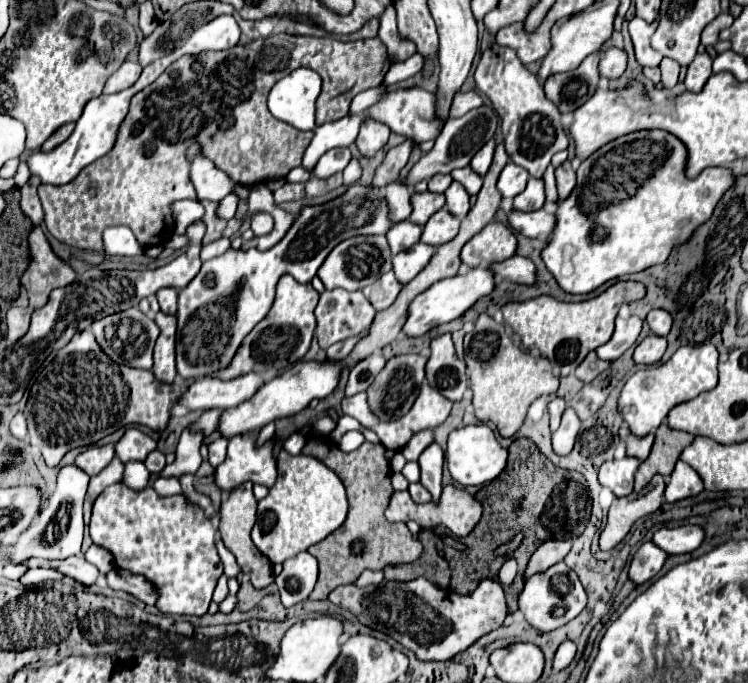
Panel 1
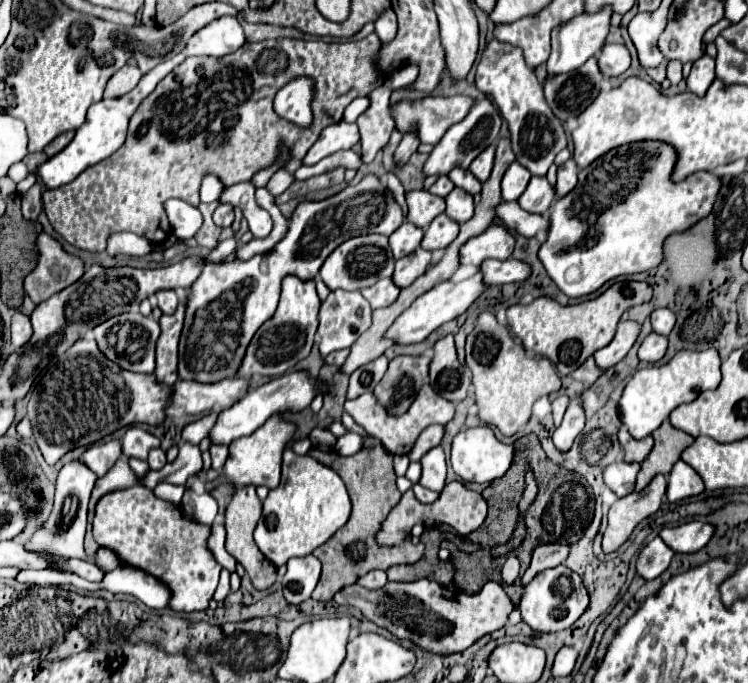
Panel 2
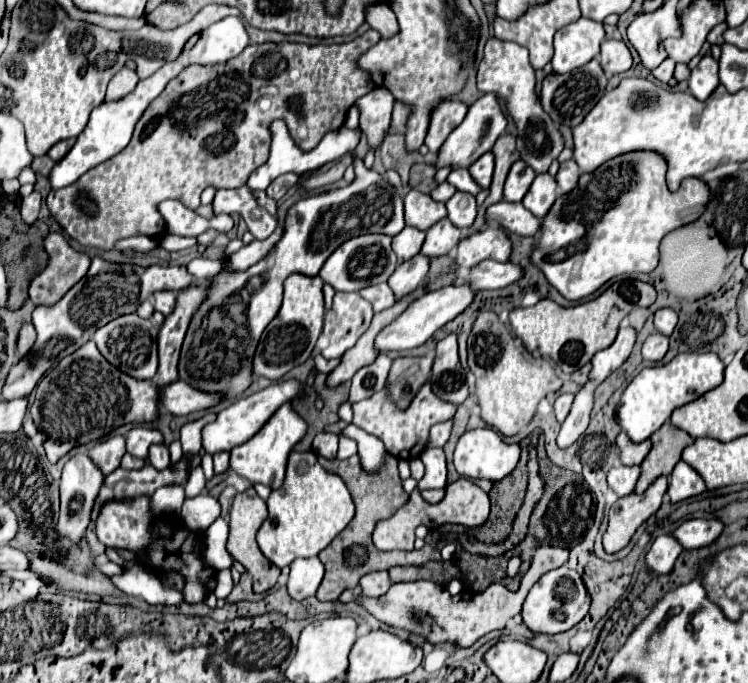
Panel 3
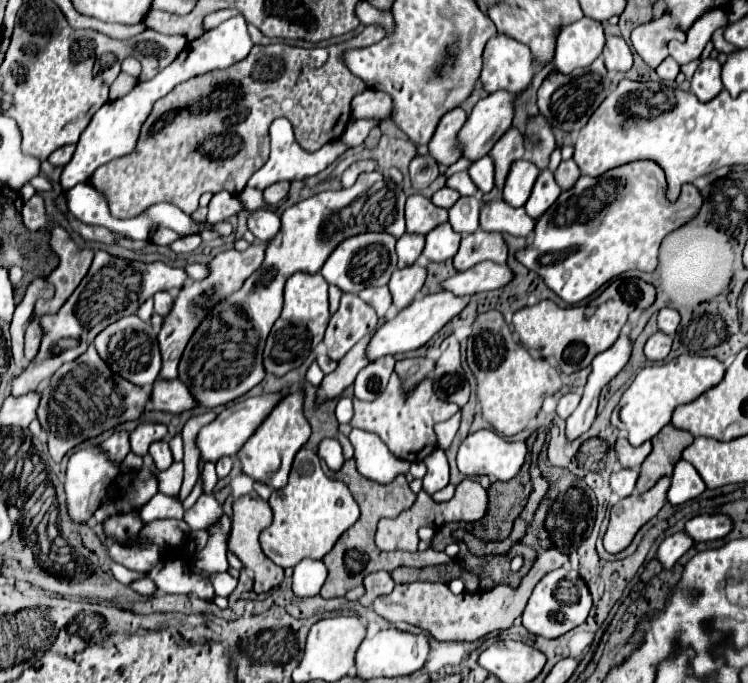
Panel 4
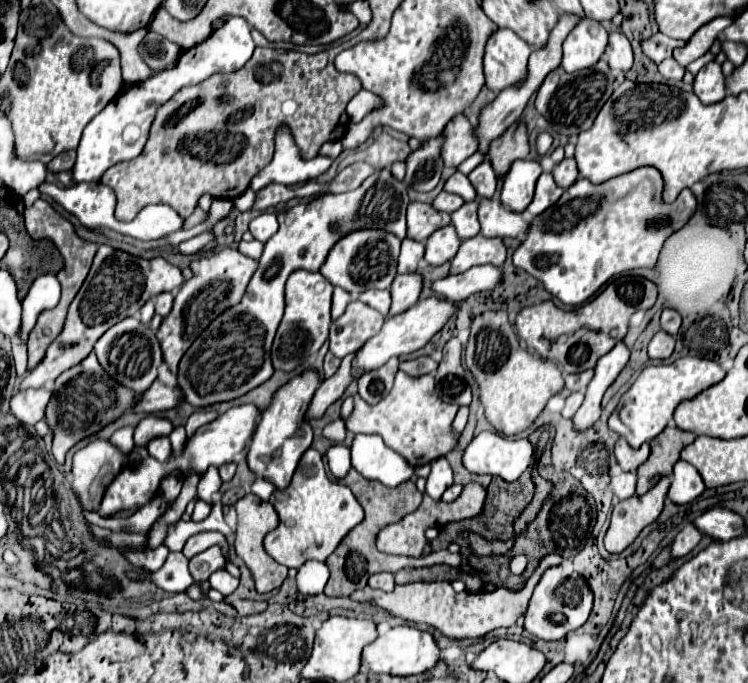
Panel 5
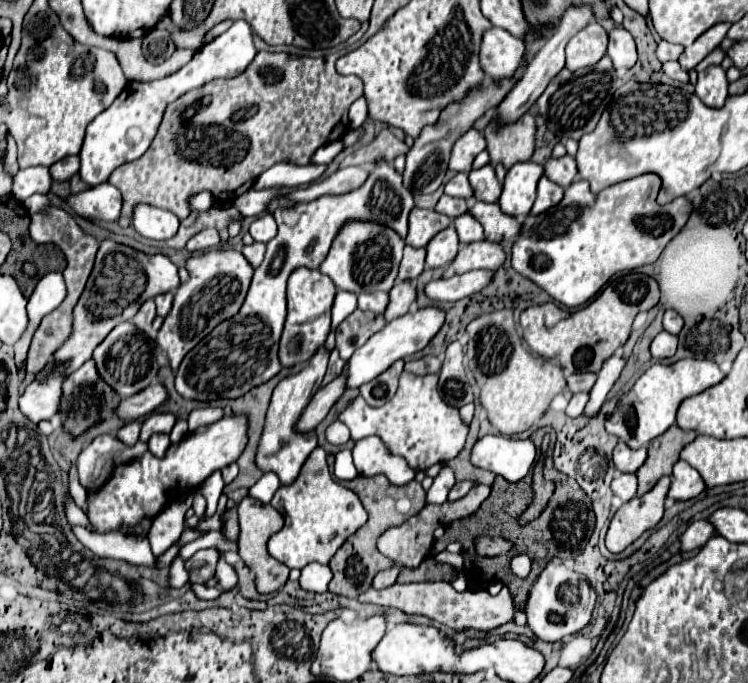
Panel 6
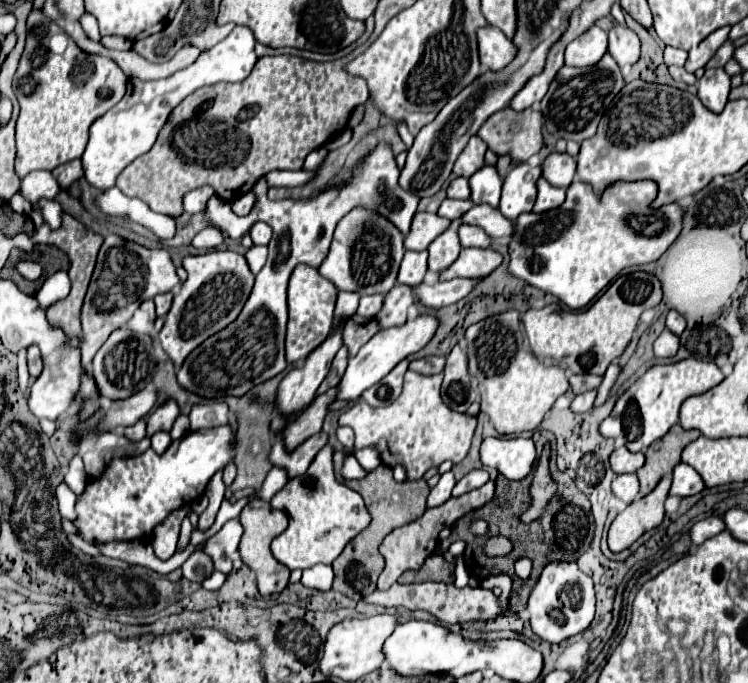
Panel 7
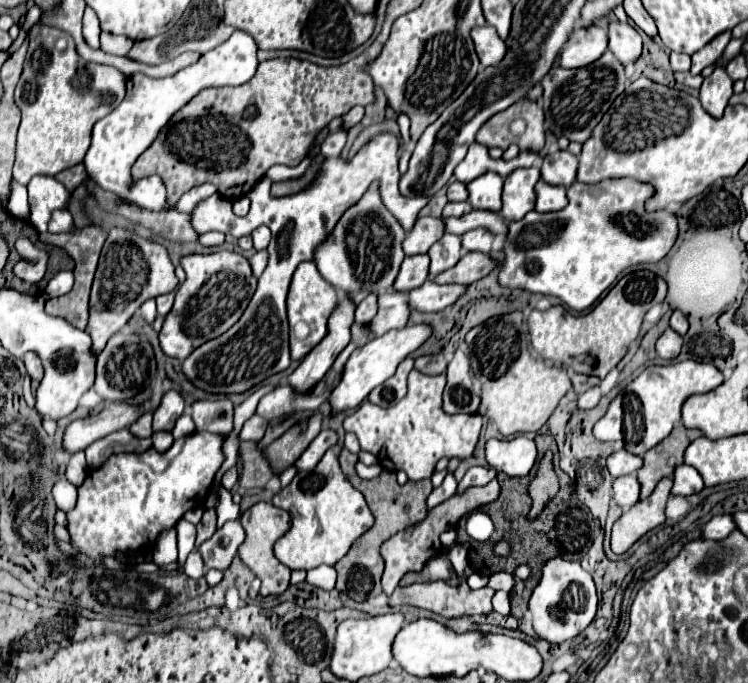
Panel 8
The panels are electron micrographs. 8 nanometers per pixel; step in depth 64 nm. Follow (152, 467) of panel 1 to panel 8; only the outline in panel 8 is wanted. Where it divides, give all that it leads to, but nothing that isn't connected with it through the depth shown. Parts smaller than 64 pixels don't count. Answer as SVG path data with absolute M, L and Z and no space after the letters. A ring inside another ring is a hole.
M164 430L154 432L154 434L152 434L152 440L154 440L154 448L156 448L158 452L166 452L166 450L172 446L172 442L174 442L172 434L170 434L170 432L164 432Z

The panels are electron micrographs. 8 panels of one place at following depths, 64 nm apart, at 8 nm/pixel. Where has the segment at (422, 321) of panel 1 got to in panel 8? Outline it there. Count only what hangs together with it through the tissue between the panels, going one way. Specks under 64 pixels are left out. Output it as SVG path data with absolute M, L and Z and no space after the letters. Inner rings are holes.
M420 324L420 326L406 326L404 330L390 330L380 338L374 338L372 342L366 342L362 348L356 348L352 352L352 356L346 362L346 368L342 372L342 380L340 384L332 390L328 404L330 404L330 416L338 416L340 412L346 410L354 410L358 408L370 394L370 390L374 390L376 386L380 386L382 382L386 382L390 376L394 376L398 364L410 354L414 352L426 338L430 336L430 326Z

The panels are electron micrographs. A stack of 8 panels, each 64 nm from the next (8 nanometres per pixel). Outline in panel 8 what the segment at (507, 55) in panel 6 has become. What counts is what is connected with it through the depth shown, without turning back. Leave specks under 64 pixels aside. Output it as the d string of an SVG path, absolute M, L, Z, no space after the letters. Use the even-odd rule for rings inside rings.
M482 26L482 28L474 28L470 32L472 42L476 46L476 54L480 58L480 64L486 66L494 66L500 62L500 58L506 54L506 46L500 40L500 36L496 34L496 30L492 26Z

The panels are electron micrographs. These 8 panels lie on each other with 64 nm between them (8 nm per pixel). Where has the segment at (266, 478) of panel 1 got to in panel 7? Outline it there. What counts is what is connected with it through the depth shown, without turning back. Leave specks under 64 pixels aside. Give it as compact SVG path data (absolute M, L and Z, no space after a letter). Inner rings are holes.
M346 318L332 330L332 334L310 352L302 368L290 370L278 386L278 410L280 414L292 414L304 410L314 399L318 386L328 374L332 358L342 348L342 332ZM282 434L276 436L276 442L272 446L270 452L270 460L274 466L282 466L288 470L288 476L294 478L298 474L304 474L312 460L316 458L316 454L328 444L328 434L314 434L312 438L308 438L302 446L298 446L298 450L294 450L292 454L284 452L284 444L282 444Z

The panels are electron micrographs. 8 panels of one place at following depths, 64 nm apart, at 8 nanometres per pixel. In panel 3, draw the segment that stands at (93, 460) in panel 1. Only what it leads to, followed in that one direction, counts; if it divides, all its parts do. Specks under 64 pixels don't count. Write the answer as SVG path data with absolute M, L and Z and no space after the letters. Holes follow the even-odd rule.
M112 436L112 438L96 444L90 450L90 456L94 458L94 462L98 462L98 466L102 466L102 470L106 470L106 474L114 472L120 466L120 460L124 454L126 454L124 436Z

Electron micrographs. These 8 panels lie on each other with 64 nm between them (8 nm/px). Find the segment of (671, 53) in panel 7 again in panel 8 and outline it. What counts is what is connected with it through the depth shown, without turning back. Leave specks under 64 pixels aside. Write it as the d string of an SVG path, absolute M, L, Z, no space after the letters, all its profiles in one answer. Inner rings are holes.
M672 54L672 68L674 71L689 71L691 67L691 57L686 54Z

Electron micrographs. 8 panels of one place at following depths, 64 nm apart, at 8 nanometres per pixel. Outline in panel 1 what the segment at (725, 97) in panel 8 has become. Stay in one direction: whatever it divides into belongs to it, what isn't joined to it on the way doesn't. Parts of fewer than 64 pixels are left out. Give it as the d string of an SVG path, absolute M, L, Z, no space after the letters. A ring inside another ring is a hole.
M698 54L694 62L688 66L684 84L690 92L702 92L702 86L710 76L712 76L712 58L708 54Z

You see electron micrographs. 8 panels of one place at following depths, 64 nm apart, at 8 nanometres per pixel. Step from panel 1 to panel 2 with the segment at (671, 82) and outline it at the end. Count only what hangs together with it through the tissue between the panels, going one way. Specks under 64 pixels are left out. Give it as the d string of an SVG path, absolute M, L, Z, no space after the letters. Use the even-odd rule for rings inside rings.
M678 60L668 62L668 80L672 82L672 86L676 86L682 80L682 62Z

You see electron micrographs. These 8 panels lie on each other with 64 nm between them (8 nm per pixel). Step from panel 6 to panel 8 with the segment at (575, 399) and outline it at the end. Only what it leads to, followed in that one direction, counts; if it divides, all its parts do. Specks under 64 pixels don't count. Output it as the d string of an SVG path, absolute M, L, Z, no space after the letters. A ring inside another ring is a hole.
M594 386L594 388L590 388L588 392L584 392L578 398L578 408L590 410L590 408L594 408L600 402L600 398L602 398L602 390L600 390L600 386Z

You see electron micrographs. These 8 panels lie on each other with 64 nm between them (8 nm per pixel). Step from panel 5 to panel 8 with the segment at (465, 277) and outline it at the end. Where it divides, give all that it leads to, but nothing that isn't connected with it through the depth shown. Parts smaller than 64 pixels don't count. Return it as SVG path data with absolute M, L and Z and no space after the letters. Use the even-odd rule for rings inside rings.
M426 280L422 286L408 292L408 306L416 312L440 312L454 304L464 294L464 290L464 286L440 286L436 282Z

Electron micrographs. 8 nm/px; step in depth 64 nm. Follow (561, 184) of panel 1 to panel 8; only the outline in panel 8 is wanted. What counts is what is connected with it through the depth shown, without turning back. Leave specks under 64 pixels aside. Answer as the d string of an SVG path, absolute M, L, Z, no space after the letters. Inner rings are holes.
M558 150L554 154L546 154L542 162L542 180L554 186L570 186L576 180L578 158L568 150Z

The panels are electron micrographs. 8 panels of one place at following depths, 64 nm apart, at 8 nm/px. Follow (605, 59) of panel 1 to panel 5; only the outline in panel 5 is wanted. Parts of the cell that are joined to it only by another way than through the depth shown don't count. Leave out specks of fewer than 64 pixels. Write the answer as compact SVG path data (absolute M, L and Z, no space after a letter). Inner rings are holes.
M610 32L610 42L606 46L604 58L608 60L610 68L614 68L614 70L628 72L632 68L634 52L632 52L632 44L624 32Z

